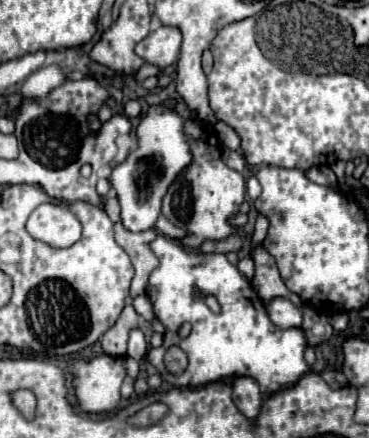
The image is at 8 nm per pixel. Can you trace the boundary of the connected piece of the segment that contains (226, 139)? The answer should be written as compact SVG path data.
M217 123L215 125L215 133L217 133L217 139L219 139L219 143L223 145L223 147L227 147L227 149L231 149L231 151L237 151L239 147L241 147L241 139L239 139L239 135L231 129L231 127L227 127L225 123Z

